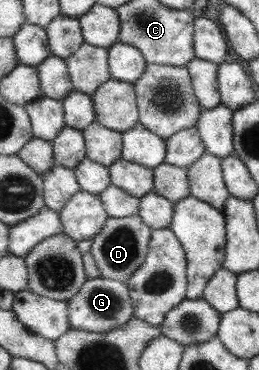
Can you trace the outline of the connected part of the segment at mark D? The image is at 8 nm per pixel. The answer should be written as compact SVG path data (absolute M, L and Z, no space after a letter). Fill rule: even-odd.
M139 213L130 217L109 217L104 229L92 240L91 247L101 276L127 283L147 259L153 232Z

